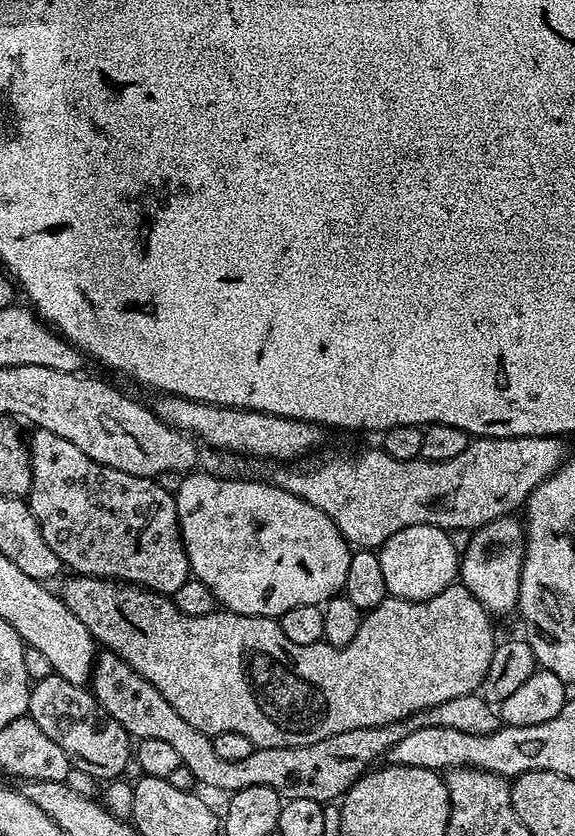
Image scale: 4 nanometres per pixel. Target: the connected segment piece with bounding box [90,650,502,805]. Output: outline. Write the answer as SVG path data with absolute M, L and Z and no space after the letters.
M104 650L97 655L92 665L90 691L106 714L110 714L114 722L128 731L129 737L137 741L158 738L161 742L167 742L178 753L180 763L194 774L197 785L217 788L223 794L246 790L246 786L270 786L270 790L277 792L281 801L310 798L310 802L323 805L339 801L354 781L387 757L388 751L406 738L406 734L414 734L414 730L442 726L446 730L462 730L464 734L490 734L502 727L499 711L483 695L471 692L459 698L450 698L450 702L438 702L438 706L430 706L405 720L390 722L386 726L346 730L346 734L333 734L310 746L253 748L246 758L223 760L214 751L212 737L194 730L194 726L190 726L186 718L181 718L178 710L174 710L174 706L170 706L170 702L166 702L166 698L162 698L162 694L158 694L158 690L154 690L146 678L142 678L142 674L135 672L112 652Z

